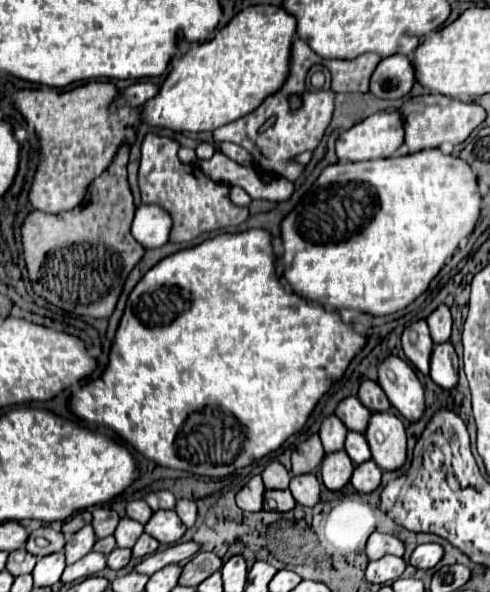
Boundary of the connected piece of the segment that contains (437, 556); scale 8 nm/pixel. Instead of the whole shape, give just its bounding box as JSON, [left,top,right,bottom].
[408,543,444,569]

